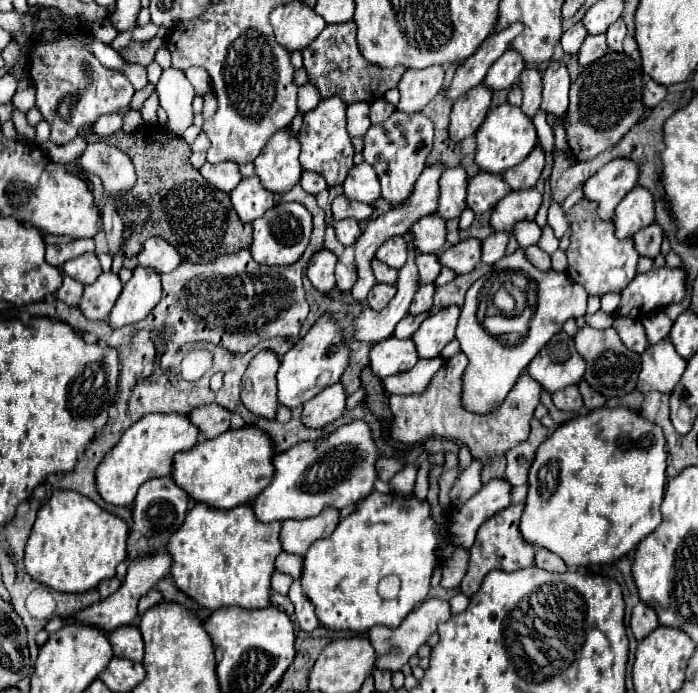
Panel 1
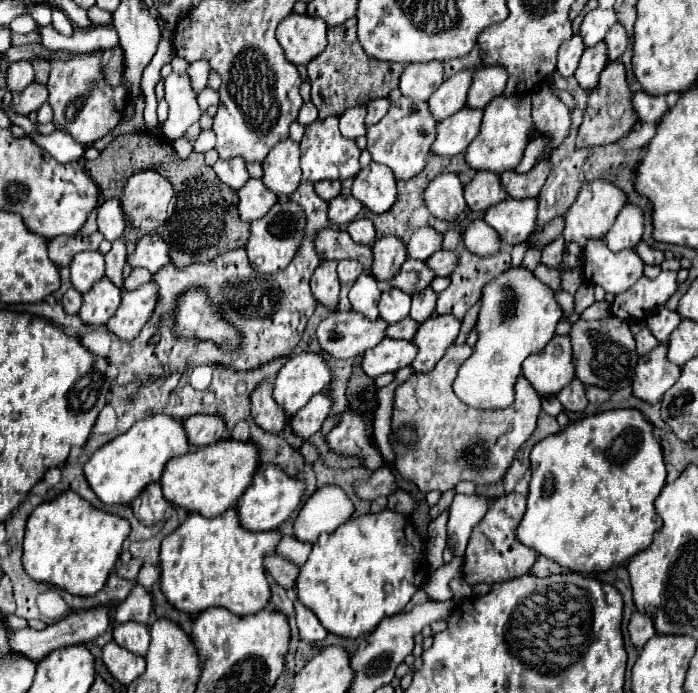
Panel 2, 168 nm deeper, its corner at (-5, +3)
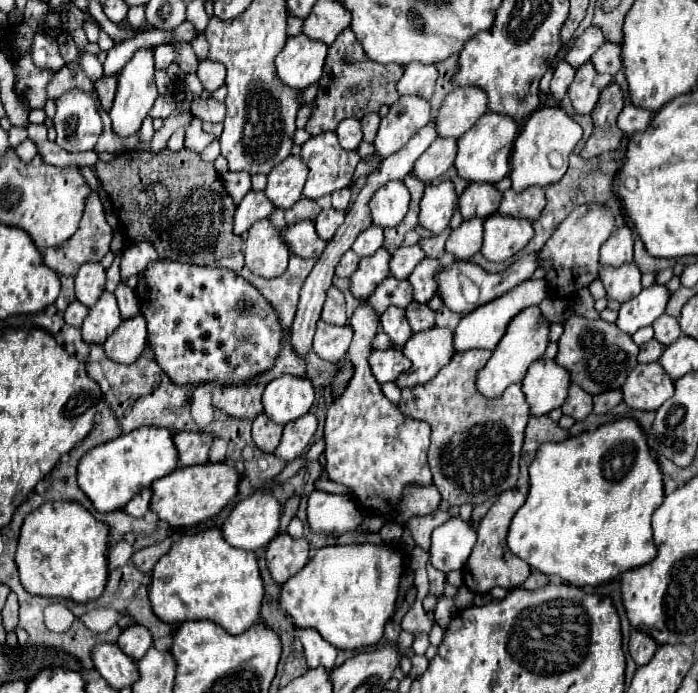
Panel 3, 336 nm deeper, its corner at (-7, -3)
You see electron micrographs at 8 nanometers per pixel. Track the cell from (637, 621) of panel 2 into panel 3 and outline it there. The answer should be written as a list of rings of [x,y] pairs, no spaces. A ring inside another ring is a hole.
[[[632,630],[630,634],[630,644],[628,644],[628,650],[630,650],[630,656],[634,658],[634,662],[638,666],[642,664],[648,664],[656,652],[656,642],[646,634],[646,632],[640,632],[640,630]]]

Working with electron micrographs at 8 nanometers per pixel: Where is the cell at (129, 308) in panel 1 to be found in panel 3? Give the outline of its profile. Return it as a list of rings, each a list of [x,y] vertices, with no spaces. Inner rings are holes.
[[[140,314],[124,320],[120,328],[104,342],[104,352],[110,360],[132,364],[146,348],[146,322]]]

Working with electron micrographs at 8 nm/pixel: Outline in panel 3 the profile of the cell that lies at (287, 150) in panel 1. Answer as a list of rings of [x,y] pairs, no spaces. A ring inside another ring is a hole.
[[[290,156],[268,174],[264,194],[276,208],[288,210],[302,198],[302,188],[308,176],[308,168],[300,156]]]

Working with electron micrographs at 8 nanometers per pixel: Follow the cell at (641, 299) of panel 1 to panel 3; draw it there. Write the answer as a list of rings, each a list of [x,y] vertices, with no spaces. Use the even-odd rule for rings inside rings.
[[[660,284],[644,288],[636,298],[622,304],[616,320],[618,328],[626,334],[634,334],[644,326],[650,326],[658,316],[664,314],[668,298],[668,290]]]

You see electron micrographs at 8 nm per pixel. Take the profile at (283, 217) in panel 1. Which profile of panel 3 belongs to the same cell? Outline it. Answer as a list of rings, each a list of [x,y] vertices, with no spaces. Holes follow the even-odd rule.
[[[270,220],[256,222],[246,236],[244,244],[246,266],[264,278],[280,276],[288,266],[288,248],[280,238],[280,230],[270,224]]]

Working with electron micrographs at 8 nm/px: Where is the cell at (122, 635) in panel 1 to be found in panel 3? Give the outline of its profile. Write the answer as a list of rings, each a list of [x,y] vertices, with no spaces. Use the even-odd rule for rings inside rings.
[[[132,624],[120,634],[118,646],[124,650],[126,656],[130,656],[132,660],[138,662],[152,646],[150,630],[146,630],[146,626],[142,626],[142,624]]]

